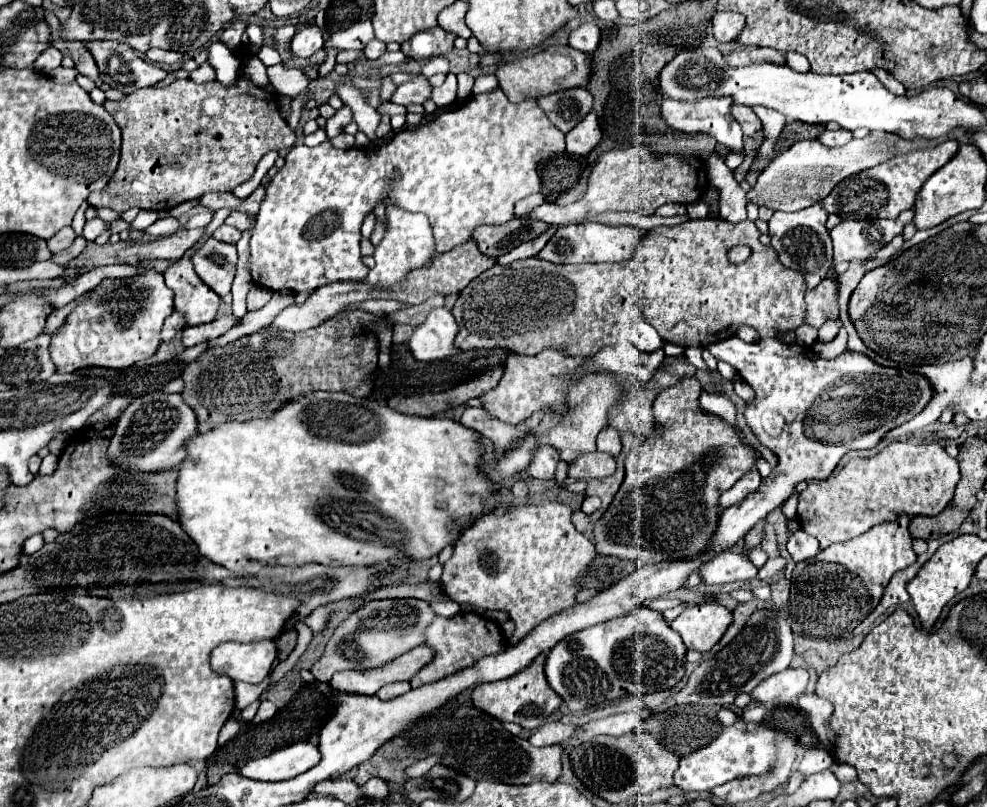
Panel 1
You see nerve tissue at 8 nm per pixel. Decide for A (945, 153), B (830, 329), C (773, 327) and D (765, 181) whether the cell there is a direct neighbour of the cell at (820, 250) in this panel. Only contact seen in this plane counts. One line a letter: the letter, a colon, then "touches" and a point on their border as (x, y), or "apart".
A: touches (824, 208)
B: apart
C: touches (788, 267)
D: touches (797, 210)

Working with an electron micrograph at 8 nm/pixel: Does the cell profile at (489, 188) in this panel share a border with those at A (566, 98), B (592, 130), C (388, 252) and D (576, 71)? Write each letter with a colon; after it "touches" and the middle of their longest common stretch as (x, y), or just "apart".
A: touches (548, 118)
B: touches (565, 142)
C: touches (416, 212)
D: touches (510, 100)

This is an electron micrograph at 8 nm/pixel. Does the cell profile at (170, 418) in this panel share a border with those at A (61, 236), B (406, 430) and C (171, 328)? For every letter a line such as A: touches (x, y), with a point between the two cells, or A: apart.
A: apart
B: touches (185, 448)
C: apart

